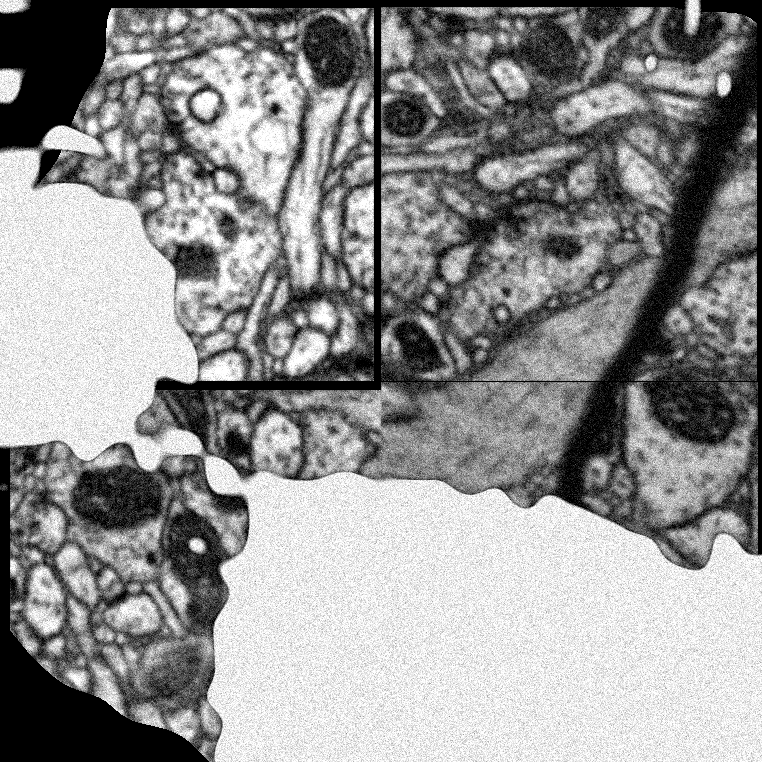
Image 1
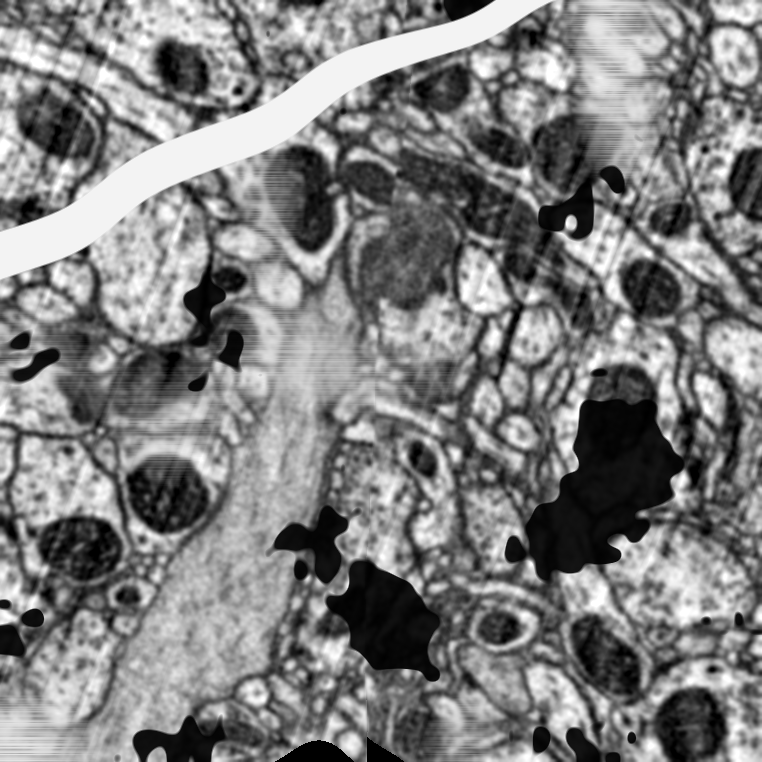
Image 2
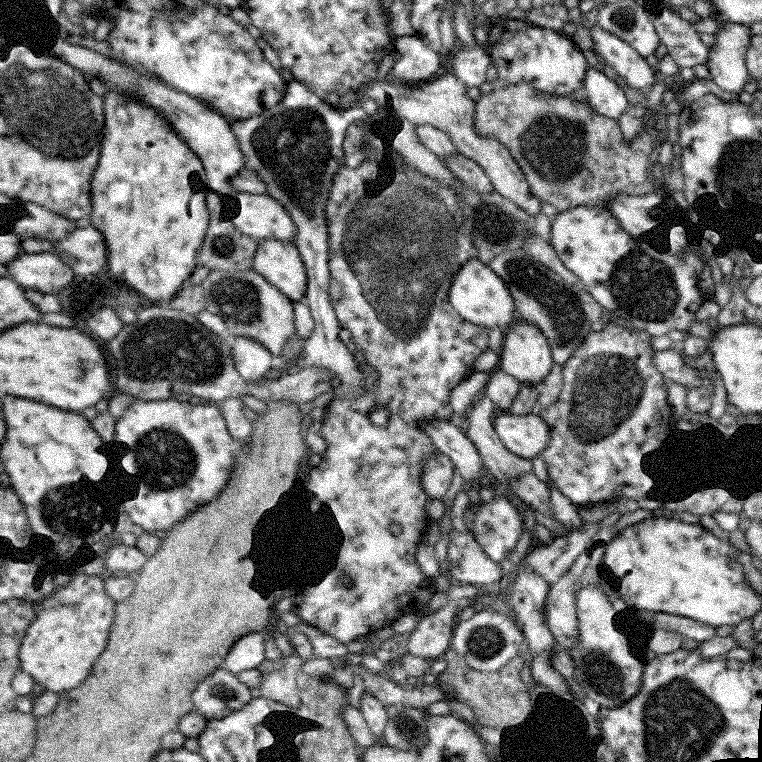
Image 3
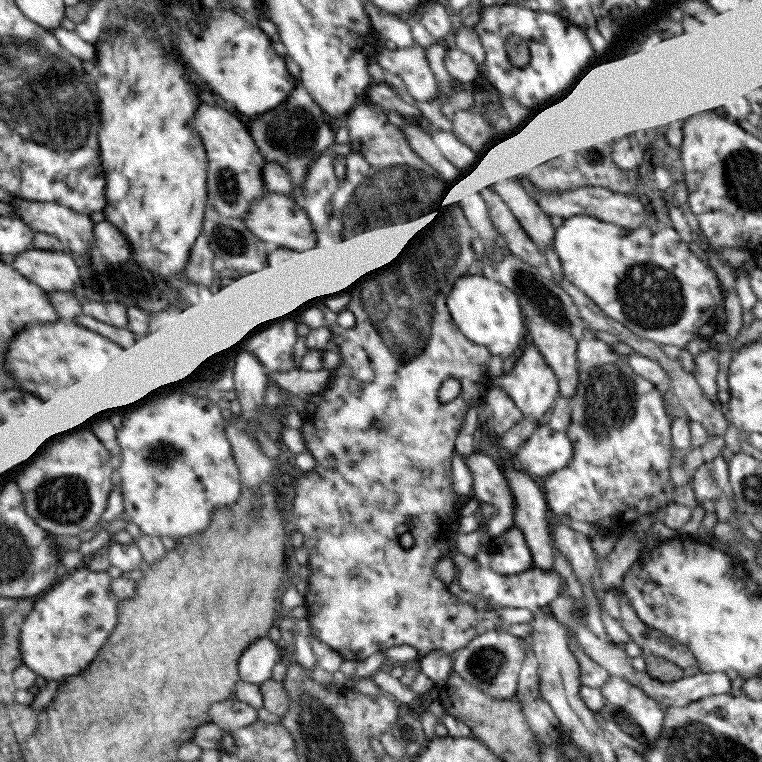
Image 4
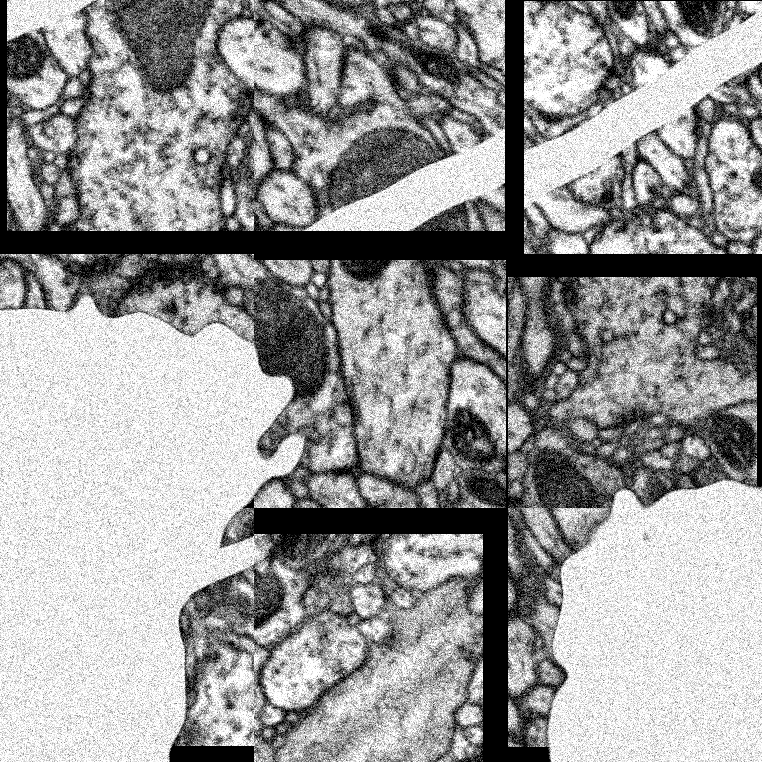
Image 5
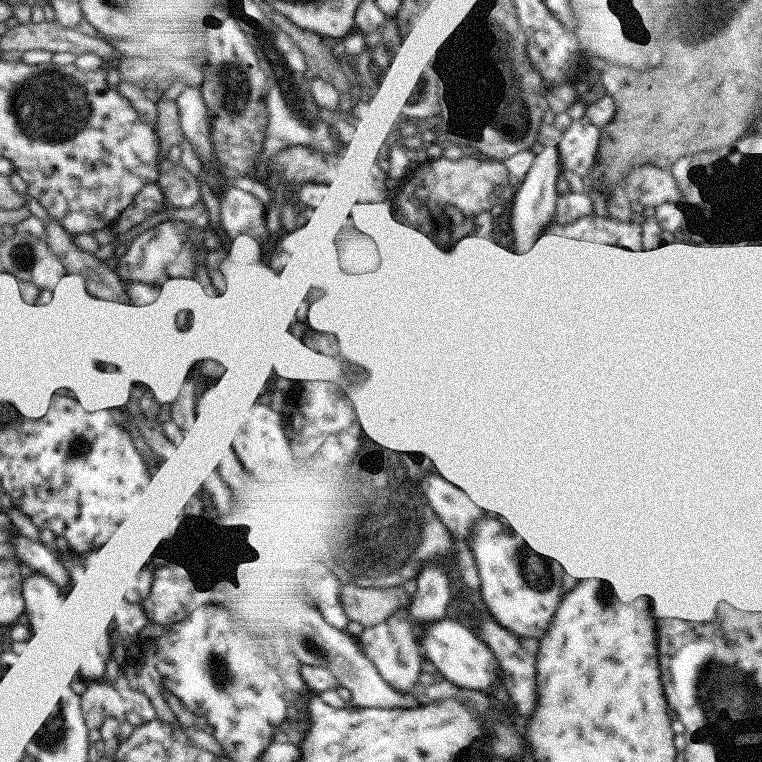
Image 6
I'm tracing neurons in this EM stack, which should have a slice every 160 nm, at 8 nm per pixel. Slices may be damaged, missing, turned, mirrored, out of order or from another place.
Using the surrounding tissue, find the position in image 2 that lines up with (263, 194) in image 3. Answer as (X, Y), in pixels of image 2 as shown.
(270, 229)

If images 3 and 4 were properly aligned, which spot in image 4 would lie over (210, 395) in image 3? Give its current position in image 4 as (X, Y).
(203, 391)

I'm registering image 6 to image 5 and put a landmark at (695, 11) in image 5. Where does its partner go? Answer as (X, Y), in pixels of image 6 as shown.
(50, 727)

